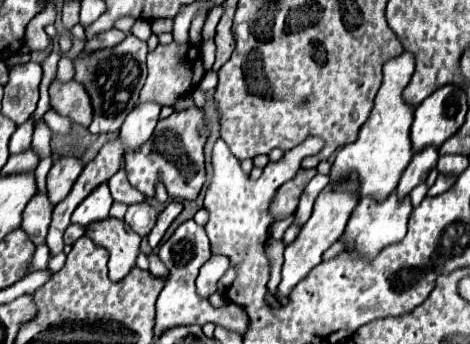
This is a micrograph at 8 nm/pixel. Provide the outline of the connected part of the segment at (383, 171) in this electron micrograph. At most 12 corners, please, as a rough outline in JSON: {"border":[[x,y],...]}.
{"border":[[404,51],[354,143],[342,147],[330,185],[358,175],[358,195],[384,201],[410,155],[414,109],[402,89],[414,73]]}

